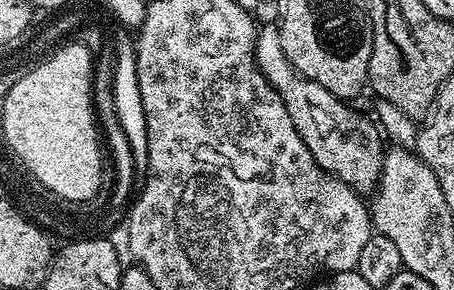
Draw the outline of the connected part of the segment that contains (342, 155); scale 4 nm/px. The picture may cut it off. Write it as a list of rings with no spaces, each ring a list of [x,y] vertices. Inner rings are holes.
[[[278,28],[258,30],[255,61],[259,64],[261,75],[265,75],[277,95],[281,95],[285,111],[289,111],[289,119],[293,119],[297,135],[301,135],[301,143],[309,147],[309,155],[313,155],[319,166],[326,173],[331,173],[336,181],[348,185],[360,195],[374,194],[383,174],[385,156],[385,137],[380,126],[370,116],[367,118],[365,114],[350,109],[344,98],[325,91],[325,87],[307,77],[300,77],[293,63],[285,59],[285,51],[281,51]]]

